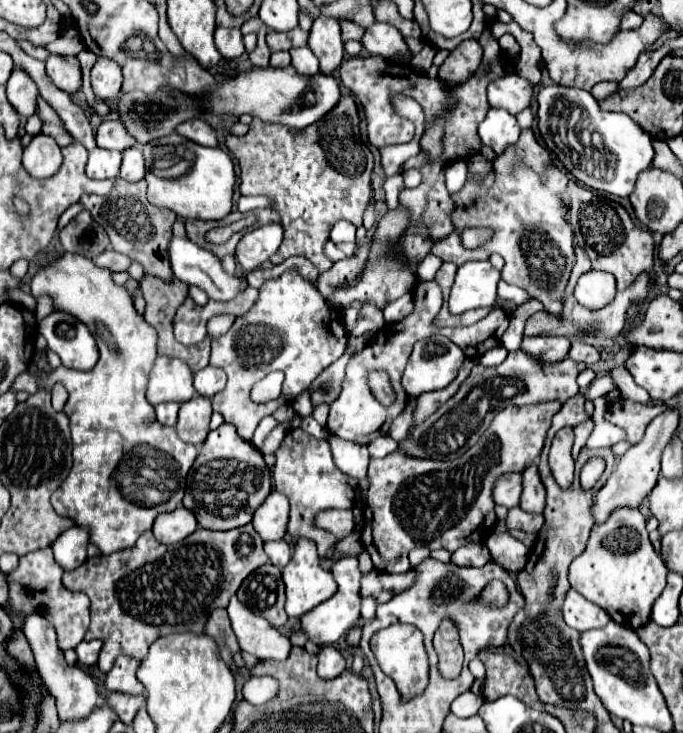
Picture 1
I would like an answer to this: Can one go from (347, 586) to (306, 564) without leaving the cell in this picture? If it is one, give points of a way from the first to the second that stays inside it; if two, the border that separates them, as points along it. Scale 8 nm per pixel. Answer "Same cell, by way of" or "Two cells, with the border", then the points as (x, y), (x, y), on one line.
Two cells, with the border (297, 620), (304, 616), (304, 613), (309, 613), (336, 593), (337, 583), (331, 572)

